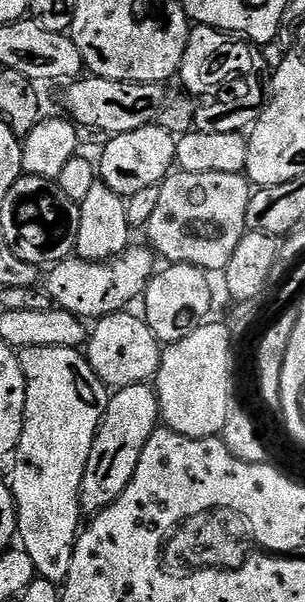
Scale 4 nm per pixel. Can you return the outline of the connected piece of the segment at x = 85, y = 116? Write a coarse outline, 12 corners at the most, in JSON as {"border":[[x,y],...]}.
{"border":[[93,75],[71,80],[65,112],[105,135],[155,124],[168,95]]}

